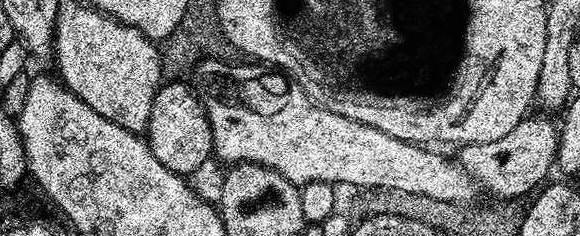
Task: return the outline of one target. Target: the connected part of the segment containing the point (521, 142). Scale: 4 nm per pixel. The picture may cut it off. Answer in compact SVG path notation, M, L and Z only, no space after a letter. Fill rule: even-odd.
M526 116L519 124L515 124L515 128L511 128L511 132L507 132L507 136L499 136L499 140L487 144L460 147L459 165L473 177L474 183L480 189L482 186L487 193L494 194L495 197L499 198L497 200L508 200L513 196L523 196L524 194L532 195L546 181L544 178L548 176L549 169L554 169L559 141L558 123L556 121L553 123L549 119L552 117L549 116L541 116L545 118L533 117Z

